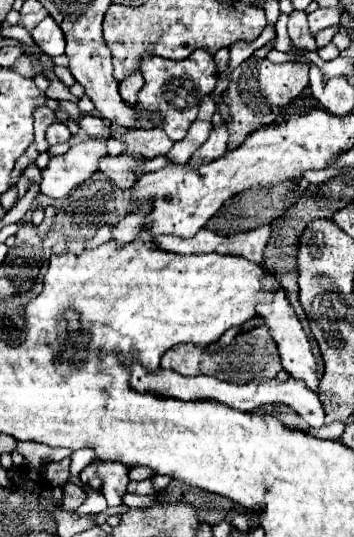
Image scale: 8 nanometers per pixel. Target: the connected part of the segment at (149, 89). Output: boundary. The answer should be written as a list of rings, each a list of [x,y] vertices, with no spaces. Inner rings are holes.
[[[196,50],[186,60],[166,60],[158,56],[144,56],[142,76],[146,84],[138,94],[138,106],[144,106],[144,110],[156,110],[156,114],[160,114],[160,120],[162,120],[160,128],[174,142],[186,136],[190,124],[198,116],[202,98],[214,90],[218,80],[214,58],[206,50]]]

